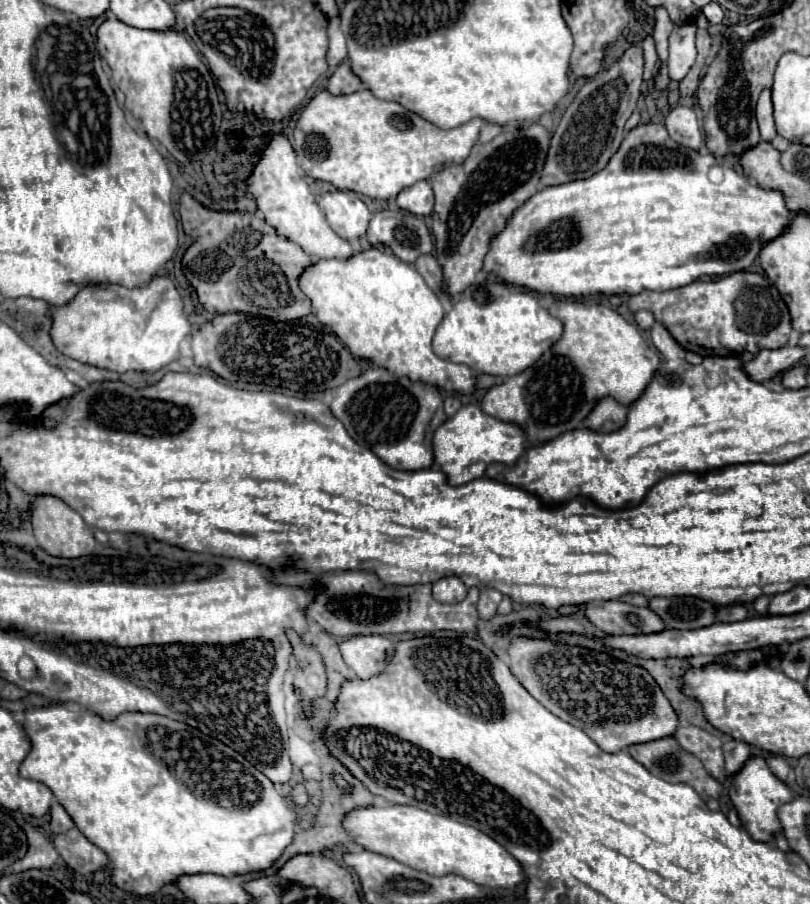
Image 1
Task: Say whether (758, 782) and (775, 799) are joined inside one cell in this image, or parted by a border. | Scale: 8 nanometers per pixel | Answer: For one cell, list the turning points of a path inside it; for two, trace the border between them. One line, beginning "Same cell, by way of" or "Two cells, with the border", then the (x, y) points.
Same cell, by way of (770, 788)

